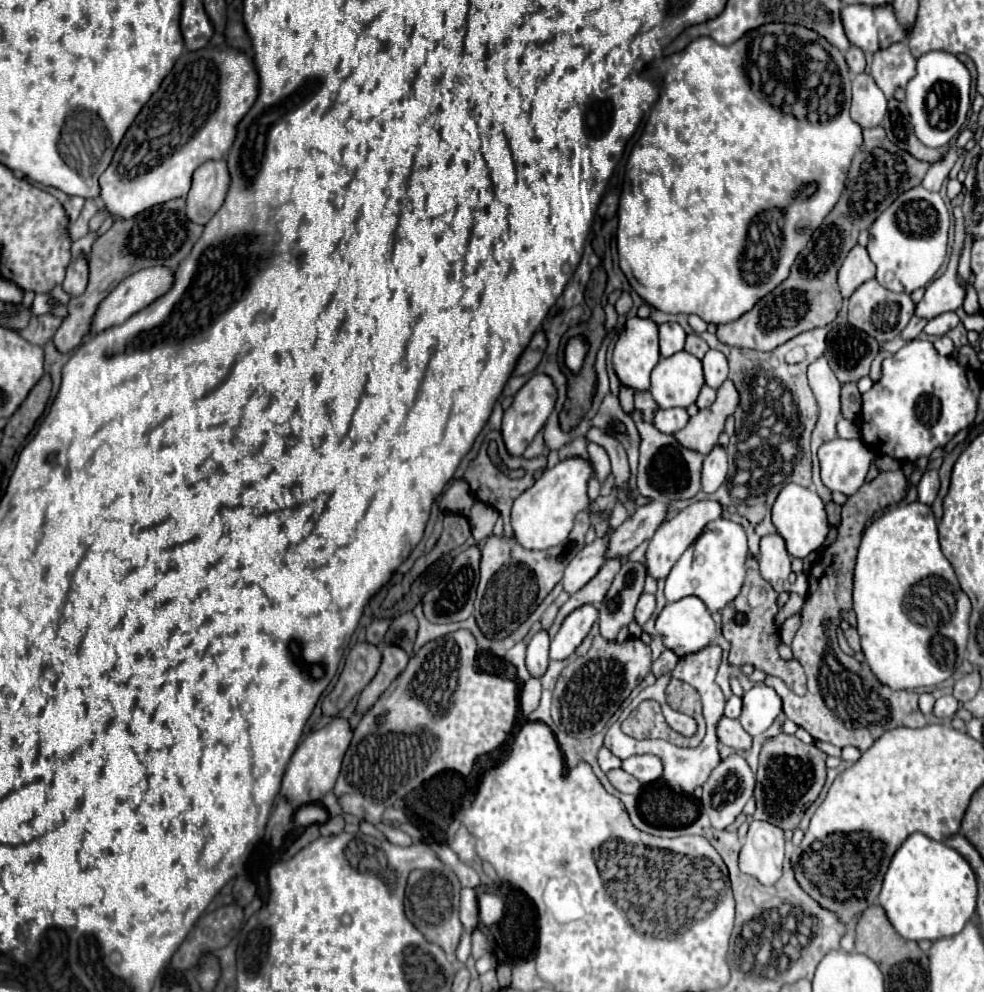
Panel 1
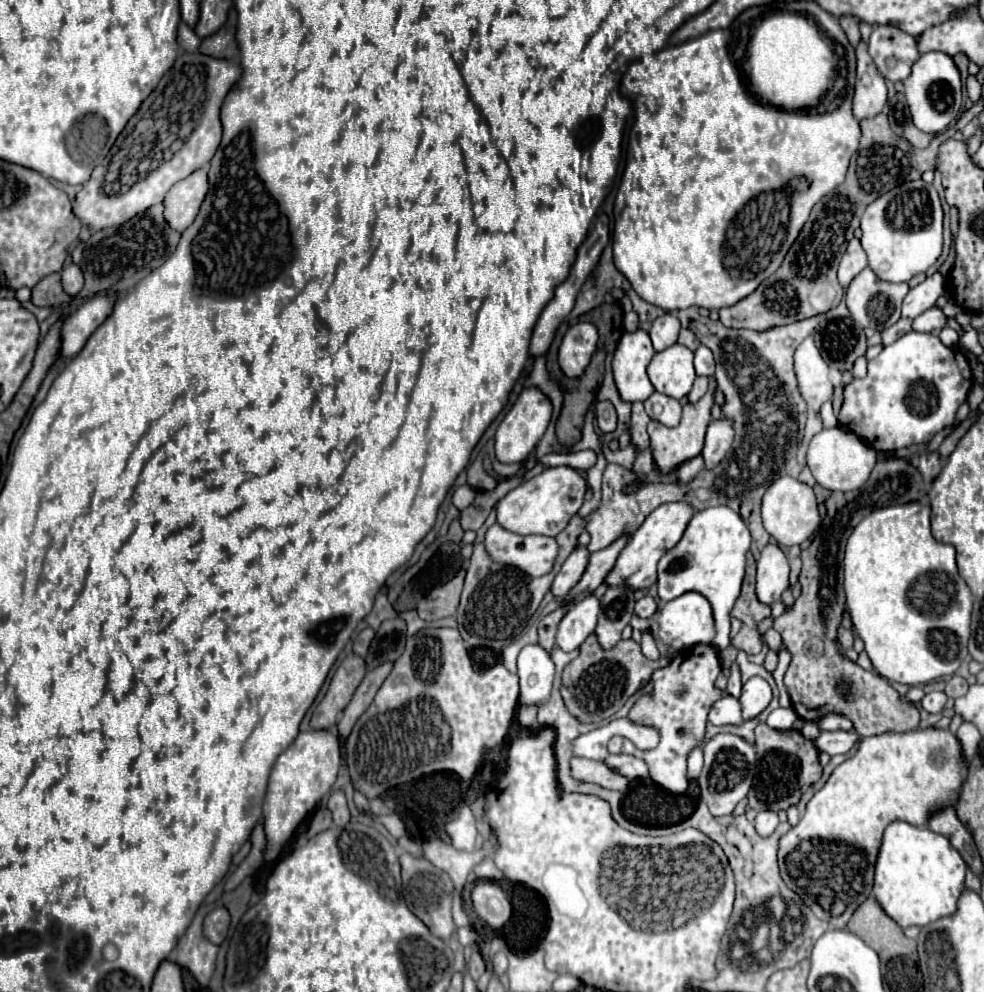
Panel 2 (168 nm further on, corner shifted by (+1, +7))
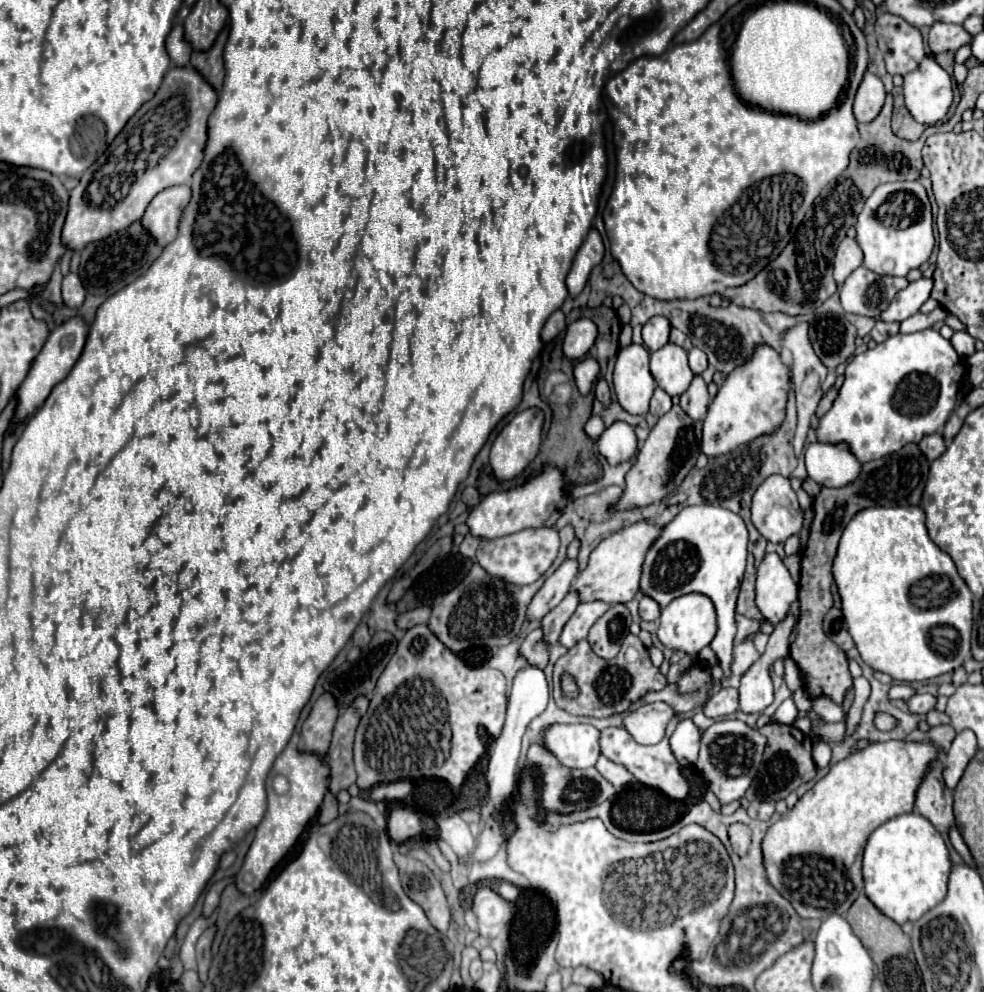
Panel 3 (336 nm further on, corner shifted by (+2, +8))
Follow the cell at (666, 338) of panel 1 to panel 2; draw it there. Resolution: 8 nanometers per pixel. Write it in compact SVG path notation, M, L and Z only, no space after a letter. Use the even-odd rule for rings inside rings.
M663 314L663 316L659 316L651 324L651 330L649 330L649 336L653 340L653 348L657 352L661 352L661 350L673 346L677 342L679 330L681 330L681 324L679 324L679 320L677 320L675 314Z

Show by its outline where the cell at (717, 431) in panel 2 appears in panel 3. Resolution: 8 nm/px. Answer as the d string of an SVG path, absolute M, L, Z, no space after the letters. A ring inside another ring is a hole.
M760 345L752 361L728 375L724 385L718 389L718 395L712 399L708 413L704 417L704 437L702 453L708 457L724 455L736 449L740 443L748 443L754 437L774 431L784 419L784 401L788 391L790 367L782 363L780 355L768 347Z

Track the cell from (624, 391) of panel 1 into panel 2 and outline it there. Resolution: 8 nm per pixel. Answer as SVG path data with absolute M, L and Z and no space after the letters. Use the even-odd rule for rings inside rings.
M575 548L575 550L571 552L571 556L565 560L565 564L561 566L557 578L553 580L551 594L553 594L555 598L569 594L569 590L579 582L581 574L585 572L587 562L589 562L589 552L587 552L587 548Z

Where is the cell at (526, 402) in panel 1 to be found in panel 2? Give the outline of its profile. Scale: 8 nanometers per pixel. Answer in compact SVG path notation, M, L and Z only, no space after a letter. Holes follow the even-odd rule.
M525 388L521 392L519 400L515 402L515 406L507 412L507 416L503 418L503 422L497 428L497 434L495 434L495 456L497 456L497 460L503 464L525 462L529 458L529 454L533 452L533 448L537 446L537 442L541 440L541 436L545 434L549 420L551 420L549 398L545 398L543 392L537 388Z

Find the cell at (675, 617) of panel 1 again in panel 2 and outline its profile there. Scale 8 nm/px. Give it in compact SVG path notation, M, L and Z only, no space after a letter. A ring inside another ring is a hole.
M687 592L665 602L657 614L657 624L663 644L675 650L695 644L711 644L715 636L711 604L697 592Z

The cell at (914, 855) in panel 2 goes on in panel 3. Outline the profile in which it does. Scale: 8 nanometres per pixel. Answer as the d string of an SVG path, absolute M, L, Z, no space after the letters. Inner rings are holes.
M920 813L898 815L880 825L864 849L864 891L866 897L898 925L918 921L924 913L940 905L948 893L952 859L946 841L936 827Z

